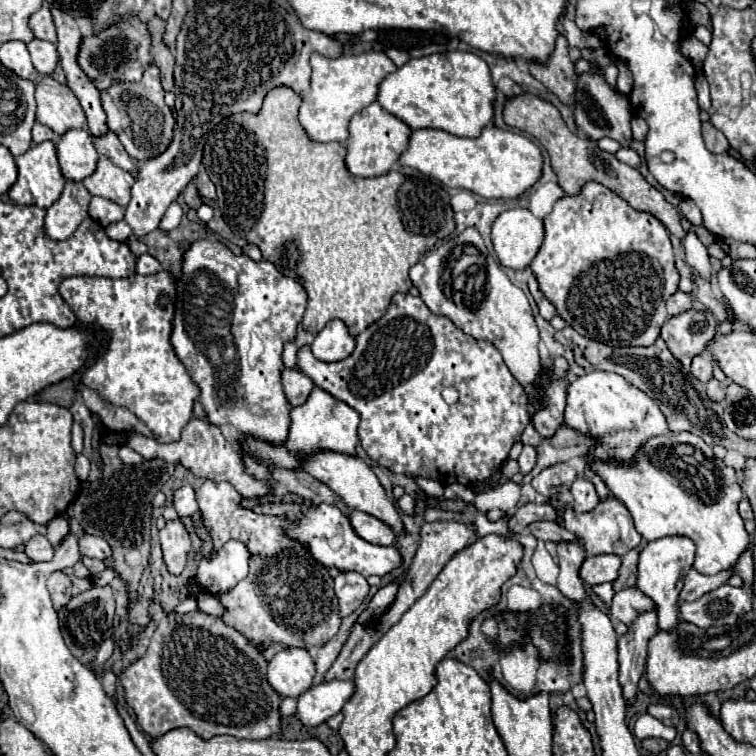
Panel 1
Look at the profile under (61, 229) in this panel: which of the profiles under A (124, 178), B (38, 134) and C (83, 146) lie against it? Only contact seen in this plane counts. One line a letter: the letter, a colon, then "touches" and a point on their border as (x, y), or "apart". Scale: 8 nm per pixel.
A: touches (86, 189)
B: apart
C: touches (74, 180)

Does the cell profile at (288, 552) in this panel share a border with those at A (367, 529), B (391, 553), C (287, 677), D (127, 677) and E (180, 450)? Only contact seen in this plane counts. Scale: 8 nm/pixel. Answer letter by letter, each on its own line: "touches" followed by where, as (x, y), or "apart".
A: apart
B: touches (306, 547)
C: touches (298, 647)
D: touches (240, 633)
E: touches (228, 481)

